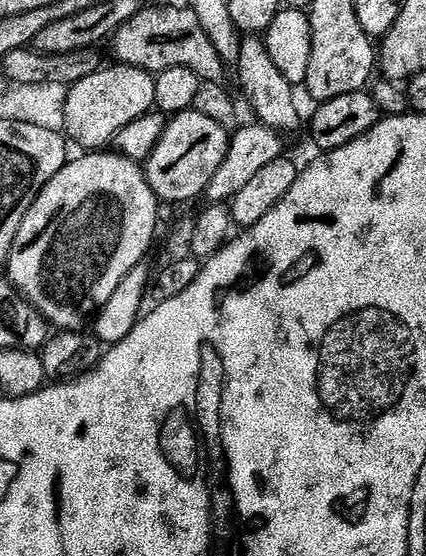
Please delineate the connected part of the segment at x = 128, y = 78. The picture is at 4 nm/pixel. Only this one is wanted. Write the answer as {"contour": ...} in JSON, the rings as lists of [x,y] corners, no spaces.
{"contour":[[[126,64],[112,65],[70,86],[65,107],[65,133],[74,144],[76,141],[77,144],[84,145],[84,150],[87,151],[99,151],[110,146],[107,144],[110,141],[112,144],[121,130],[152,112],[155,105],[156,78],[150,72]]]}

